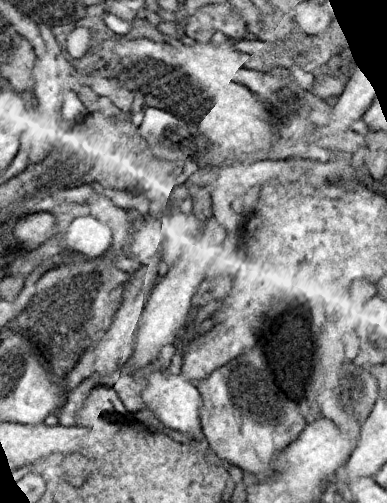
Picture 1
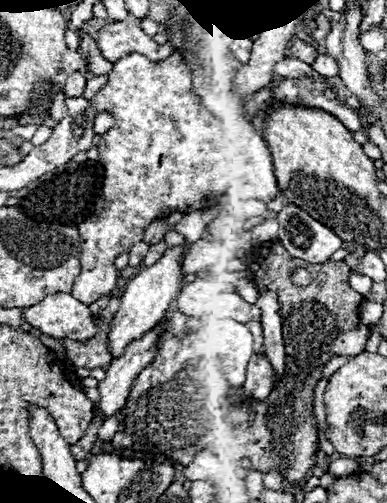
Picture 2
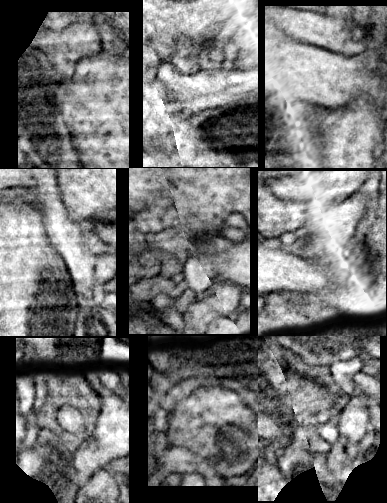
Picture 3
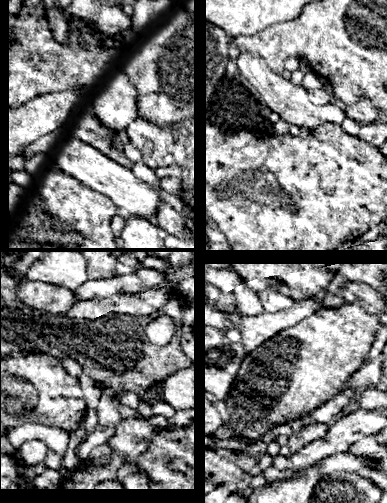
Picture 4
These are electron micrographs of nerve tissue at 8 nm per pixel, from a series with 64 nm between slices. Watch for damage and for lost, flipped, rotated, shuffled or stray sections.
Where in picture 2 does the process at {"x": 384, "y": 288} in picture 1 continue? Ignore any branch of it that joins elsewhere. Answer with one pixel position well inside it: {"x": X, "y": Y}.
{"x": 93, "y": 86}

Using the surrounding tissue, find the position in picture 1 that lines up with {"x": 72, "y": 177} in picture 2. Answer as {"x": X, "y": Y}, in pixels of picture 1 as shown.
{"x": 302, "y": 337}

